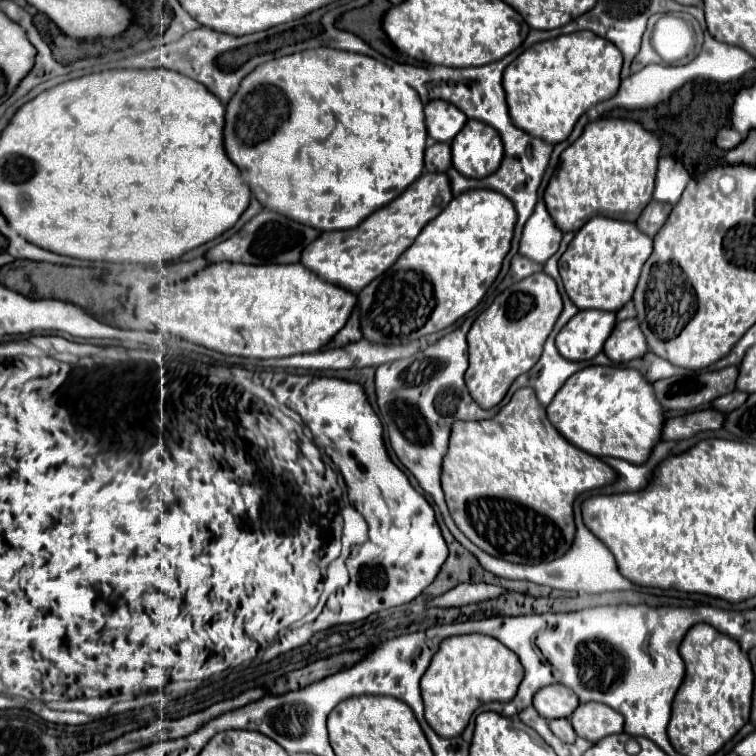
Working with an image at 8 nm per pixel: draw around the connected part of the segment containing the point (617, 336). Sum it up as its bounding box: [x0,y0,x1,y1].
[603,320,647,364]

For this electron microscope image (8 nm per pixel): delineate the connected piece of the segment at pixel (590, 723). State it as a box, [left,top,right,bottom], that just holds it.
[569,702,623,742]

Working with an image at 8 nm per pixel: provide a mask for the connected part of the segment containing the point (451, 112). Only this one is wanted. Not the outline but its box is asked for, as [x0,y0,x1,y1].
[425,100,467,142]

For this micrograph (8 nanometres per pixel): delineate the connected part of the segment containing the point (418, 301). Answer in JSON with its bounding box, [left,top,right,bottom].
[357,190,517,344]

